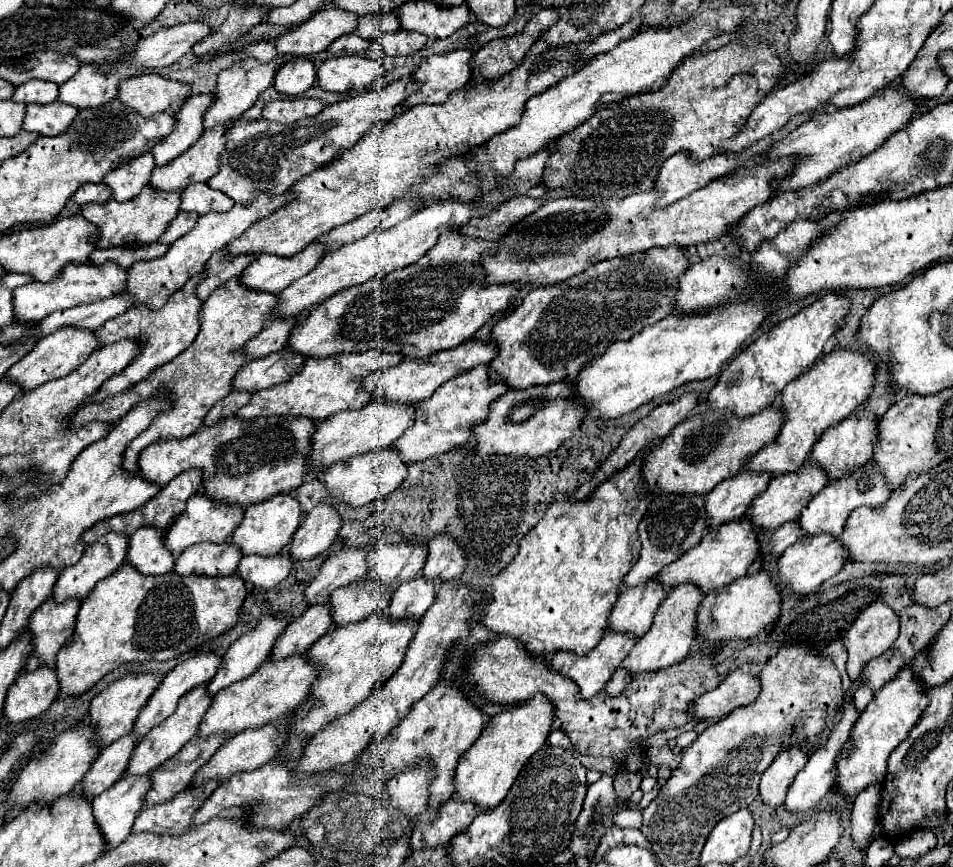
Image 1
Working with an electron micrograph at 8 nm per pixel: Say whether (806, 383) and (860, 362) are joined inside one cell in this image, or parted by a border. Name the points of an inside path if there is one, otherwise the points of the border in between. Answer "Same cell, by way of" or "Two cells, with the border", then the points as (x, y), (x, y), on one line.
Same cell, by way of (837, 370)

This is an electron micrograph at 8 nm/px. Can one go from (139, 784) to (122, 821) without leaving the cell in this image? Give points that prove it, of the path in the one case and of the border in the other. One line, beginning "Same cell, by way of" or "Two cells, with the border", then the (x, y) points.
Same cell, by way of (121, 820)

